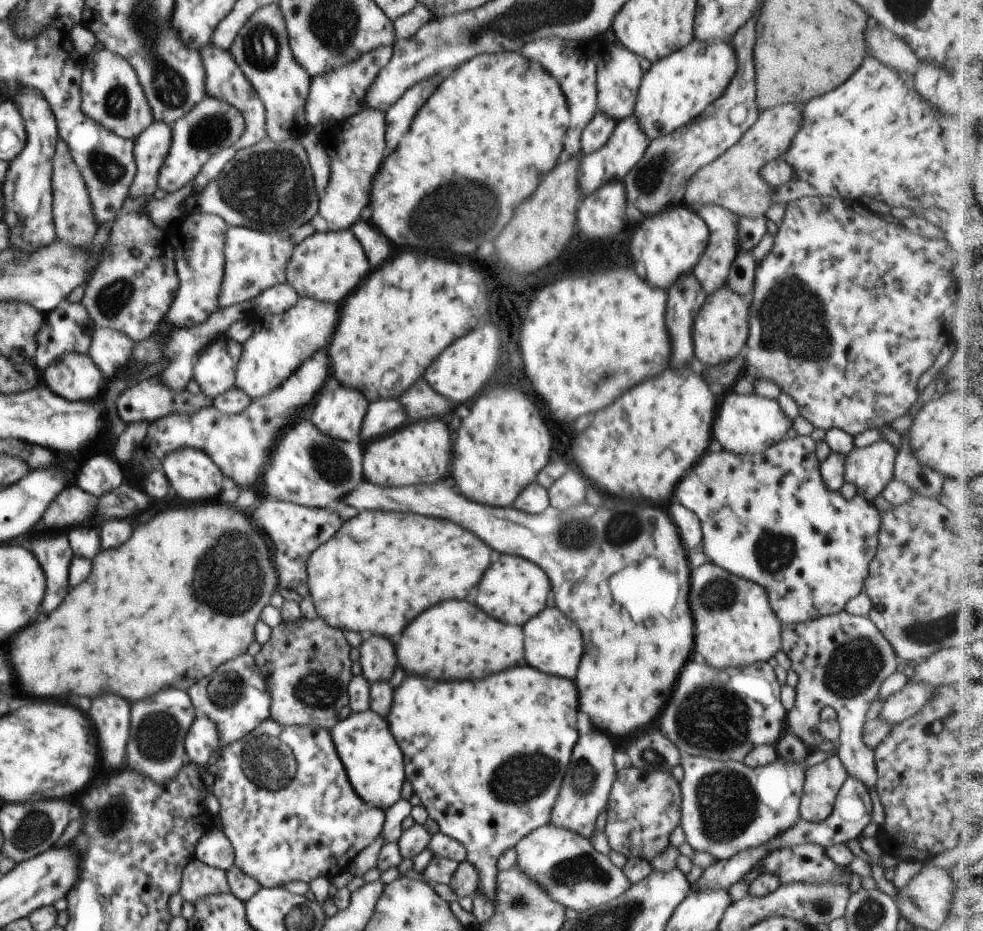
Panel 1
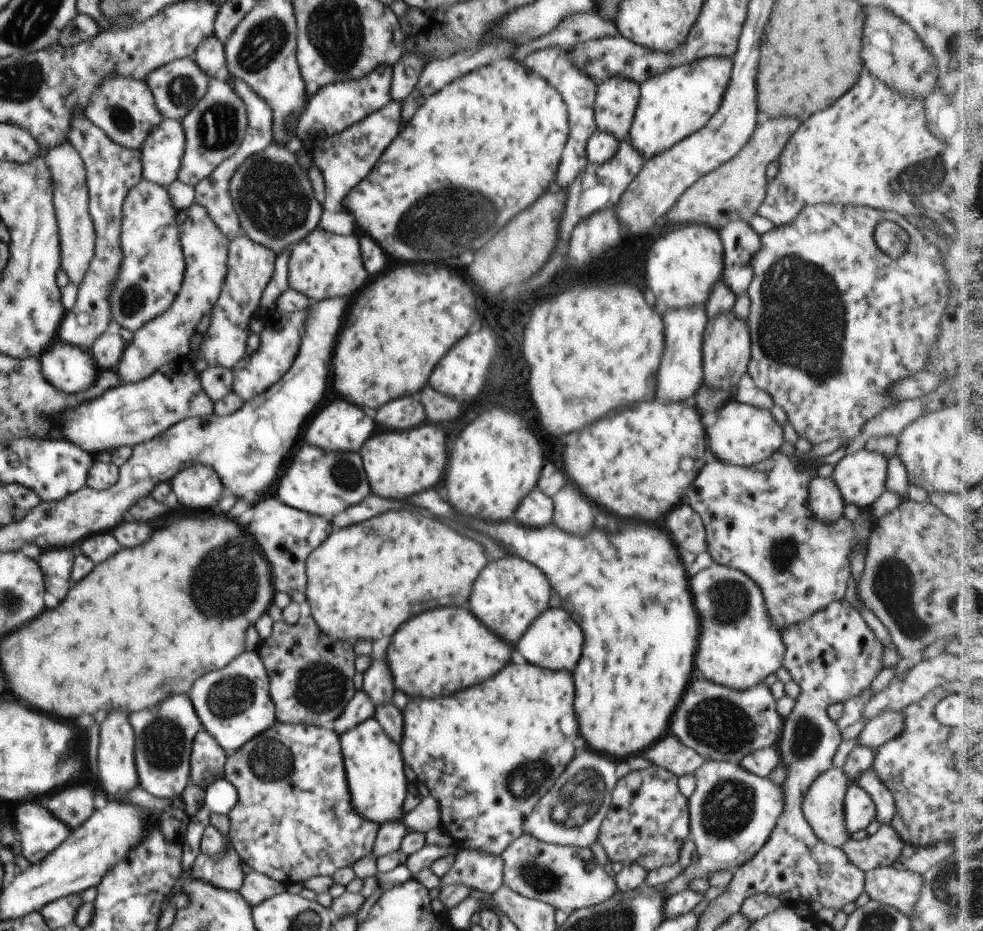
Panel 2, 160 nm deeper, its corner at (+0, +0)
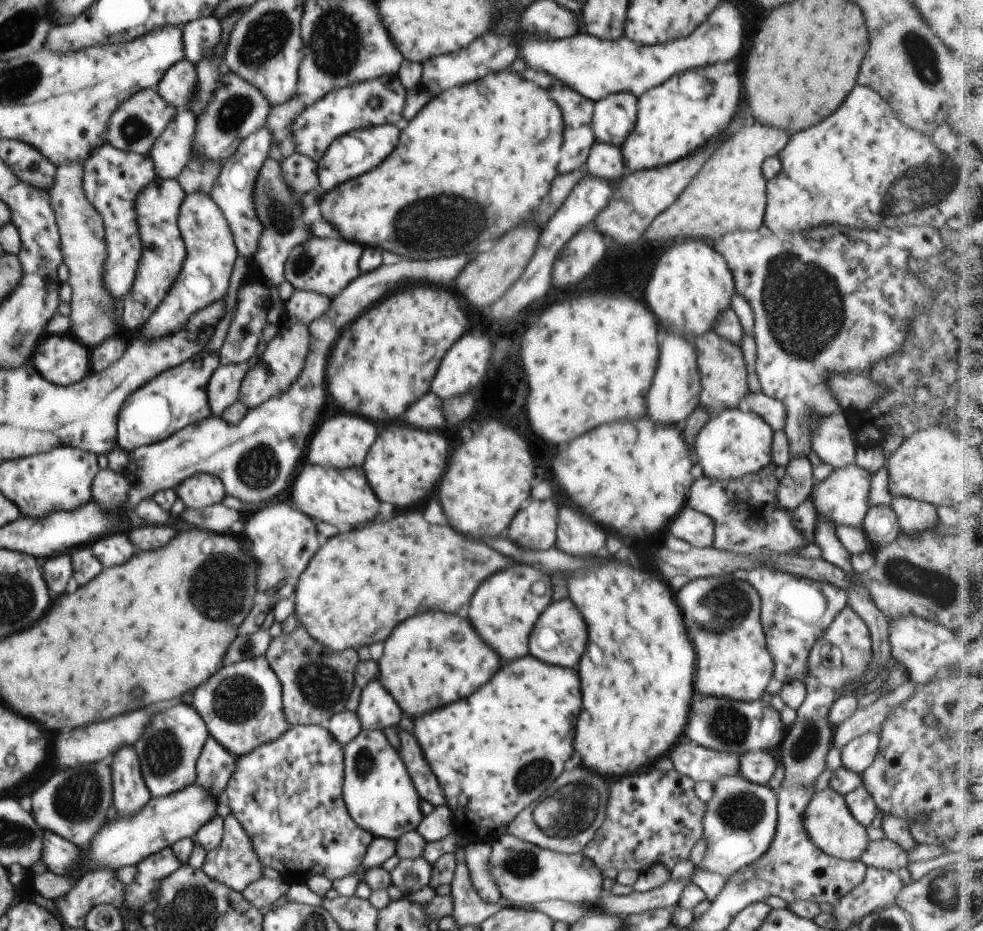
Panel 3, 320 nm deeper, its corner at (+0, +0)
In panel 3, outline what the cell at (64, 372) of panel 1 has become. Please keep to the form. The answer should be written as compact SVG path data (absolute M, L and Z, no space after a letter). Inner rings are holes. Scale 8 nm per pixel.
M68 334L43 336L30 363L48 382L60 386L74 384L92 372L90 349Z

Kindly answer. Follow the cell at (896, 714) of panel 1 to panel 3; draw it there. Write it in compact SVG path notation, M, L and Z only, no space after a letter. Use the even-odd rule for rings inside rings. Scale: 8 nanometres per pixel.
M869 732L851 740L841 751L842 767L861 774L872 764L879 749L879 733Z

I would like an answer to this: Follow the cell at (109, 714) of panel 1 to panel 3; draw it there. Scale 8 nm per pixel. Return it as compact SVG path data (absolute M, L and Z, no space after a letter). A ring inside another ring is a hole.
M133 747L118 749L110 766L113 774L114 808L126 816L136 815L152 798L142 780L136 751Z

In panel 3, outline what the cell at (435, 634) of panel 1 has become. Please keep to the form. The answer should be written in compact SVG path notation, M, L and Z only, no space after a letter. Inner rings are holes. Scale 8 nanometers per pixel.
M426 612L418 614L394 628L390 638L384 642L383 654L377 660L379 666L379 678L382 686L392 695L404 714L413 720L432 712L436 708L448 706L456 700L462 700L476 692L480 686L484 686L494 672L500 668L500 658L494 654L490 646L486 646L480 636L474 632L468 620L454 616L454 614L442 614L442 612Z

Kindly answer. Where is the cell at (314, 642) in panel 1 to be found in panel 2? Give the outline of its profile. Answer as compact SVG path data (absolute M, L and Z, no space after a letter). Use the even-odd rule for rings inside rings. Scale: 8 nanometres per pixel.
M311 616L300 617L298 622L293 625L289 625L283 620L273 623L272 634L260 644L259 648L257 649L257 653L263 660L263 663L265 664L266 670L269 674L269 691L270 696L275 704L275 715L277 716L277 720L281 723L314 725L317 727L326 727L332 729L333 722L338 718L338 716L340 716L340 713L345 709L345 706L355 695L355 688L352 678L354 678L354 674L356 674L355 660L357 655L354 653L353 645L353 642L333 641L331 638L328 638L328 636L324 635L323 632L318 628L316 621Z

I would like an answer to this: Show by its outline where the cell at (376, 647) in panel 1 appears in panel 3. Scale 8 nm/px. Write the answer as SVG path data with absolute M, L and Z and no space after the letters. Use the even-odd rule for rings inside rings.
M379 680L370 682L361 690L355 713L364 730L375 731L398 725L403 715L398 703Z

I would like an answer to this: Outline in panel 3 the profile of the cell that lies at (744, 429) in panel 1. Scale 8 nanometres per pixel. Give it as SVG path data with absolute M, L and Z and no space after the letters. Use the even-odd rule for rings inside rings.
M726 409L718 412L708 419L708 422L696 435L694 452L696 452L696 458L698 458L698 464L702 468L703 476L710 476L710 478L716 478L716 480L728 480L728 478L734 480L741 479L746 475L756 475L759 470L772 464L770 454L773 434L773 428L756 413L744 413L740 409Z

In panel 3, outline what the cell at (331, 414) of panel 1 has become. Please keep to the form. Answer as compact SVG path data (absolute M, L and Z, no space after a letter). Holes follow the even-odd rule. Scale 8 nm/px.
M354 414L334 416L326 420L320 430L314 434L312 444L308 448L308 462L324 468L335 468L336 470L362 468L366 455L370 450L380 432L370 420L364 420Z

